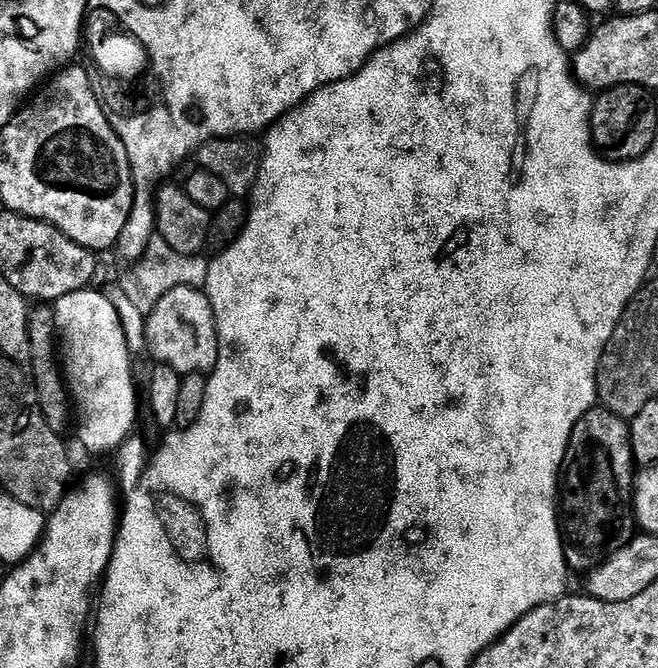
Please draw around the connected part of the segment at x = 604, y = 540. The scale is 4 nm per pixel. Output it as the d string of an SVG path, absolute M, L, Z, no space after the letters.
M597 406L589 410L584 417L578 422L578 426L574 426L574 430L570 434L570 442L566 450L566 458L560 467L560 487L558 489L558 519L560 521L560 541L562 546L568 544L568 551L564 553L566 562L572 560L569 569L574 564L580 564L577 573L584 574L589 570L596 568L604 560L609 560L611 556L617 552L616 540L620 540L620 524L624 524L624 510L630 506L633 499L633 481L634 481L634 461L632 459L632 437L630 428L620 417L613 415L612 412L605 410L603 407Z

